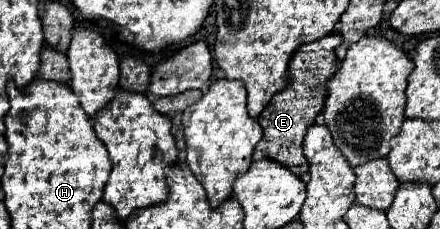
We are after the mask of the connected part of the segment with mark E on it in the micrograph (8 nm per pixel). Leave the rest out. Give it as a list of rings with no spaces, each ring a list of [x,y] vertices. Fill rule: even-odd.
[[[331,32],[327,38],[319,38],[317,42],[309,42],[299,46],[299,50],[293,54],[289,62],[287,72],[287,86],[277,92],[271,102],[265,106],[265,110],[259,114],[257,122],[263,128],[263,138],[255,146],[253,160],[259,158],[271,158],[287,166],[293,174],[303,176],[307,172],[307,158],[303,156],[303,136],[307,128],[315,122],[315,116],[323,110],[323,102],[327,96],[325,82],[335,74],[337,70],[337,56],[335,48],[341,44],[341,34]]]

